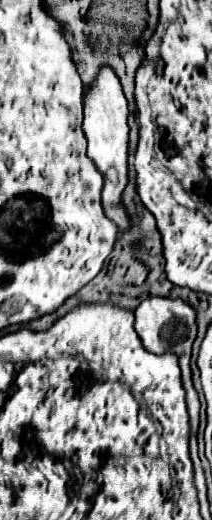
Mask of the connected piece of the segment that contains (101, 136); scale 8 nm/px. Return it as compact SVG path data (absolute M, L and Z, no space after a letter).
M104 66L94 82L84 92L84 124L82 124L84 136L88 140L88 156L94 160L98 170L104 176L104 210L120 230L130 228L130 218L126 214L126 208L122 204L122 192L128 182L128 102L124 98L122 86L118 76L112 68Z

